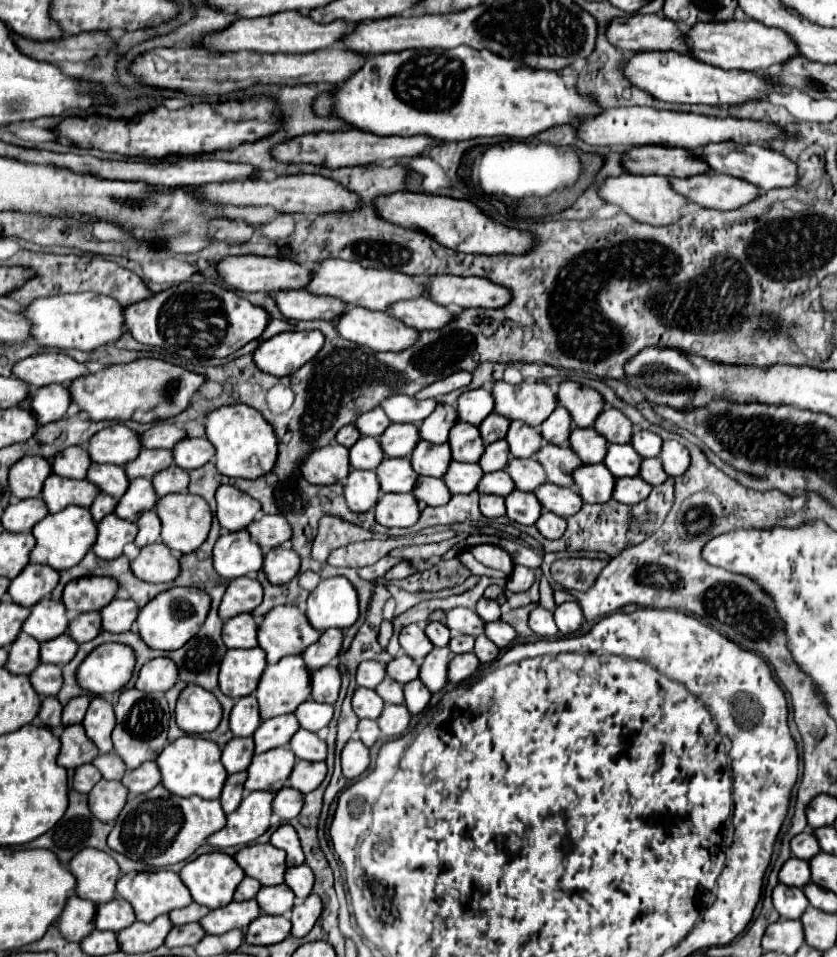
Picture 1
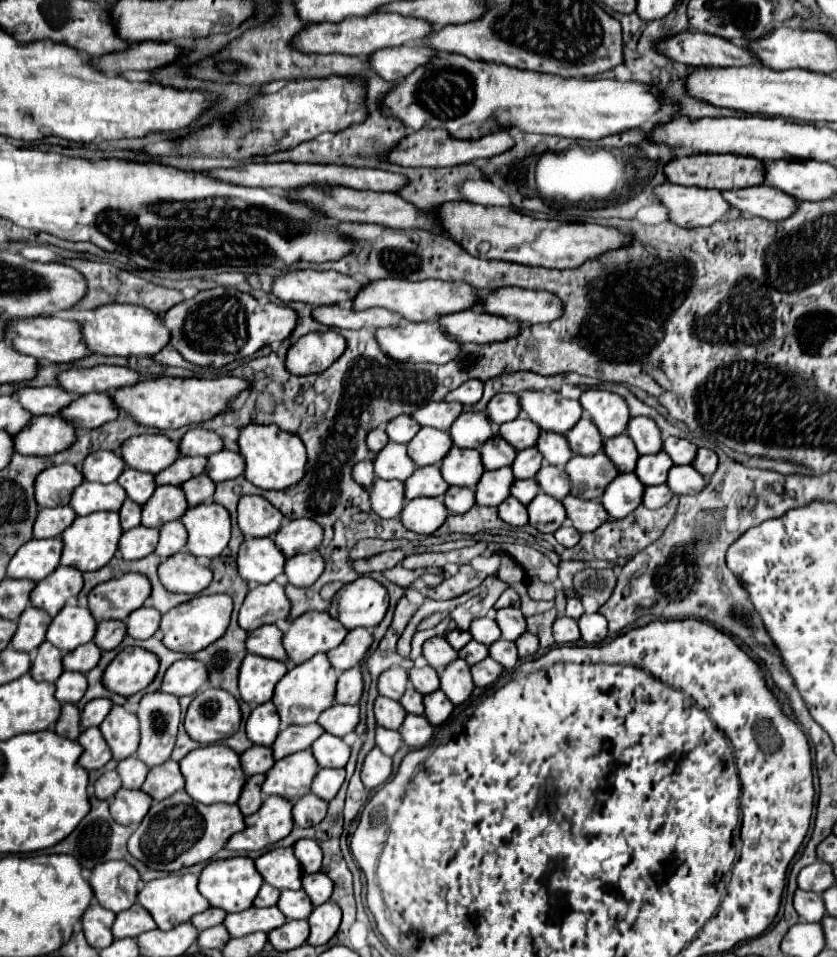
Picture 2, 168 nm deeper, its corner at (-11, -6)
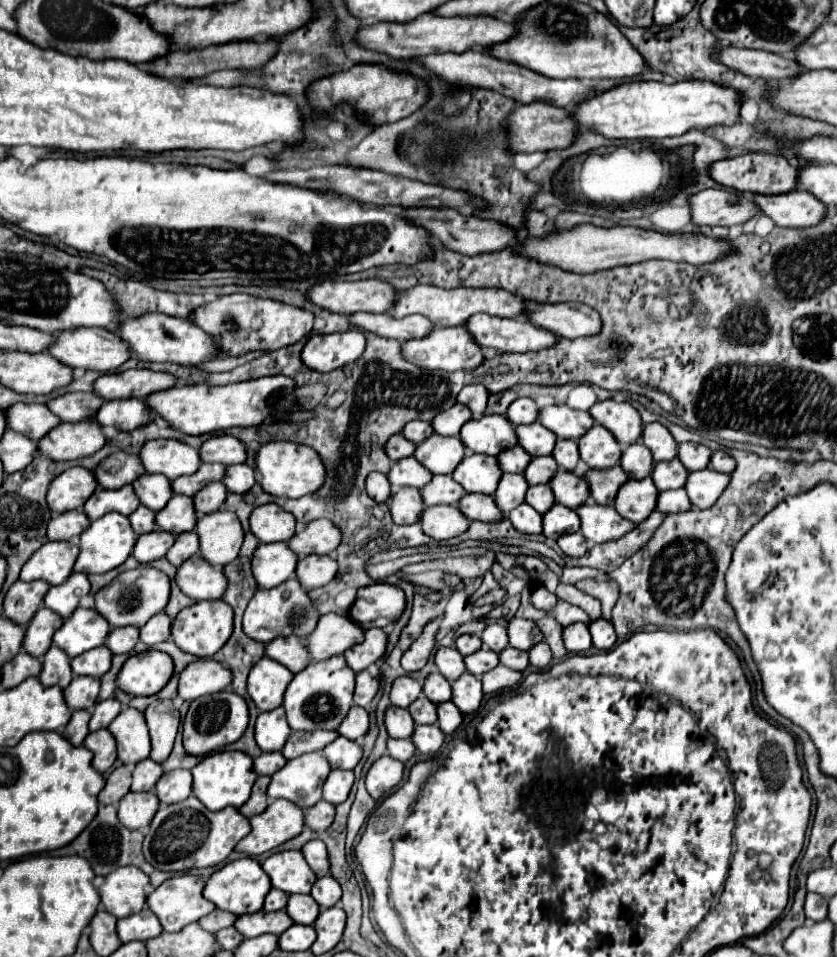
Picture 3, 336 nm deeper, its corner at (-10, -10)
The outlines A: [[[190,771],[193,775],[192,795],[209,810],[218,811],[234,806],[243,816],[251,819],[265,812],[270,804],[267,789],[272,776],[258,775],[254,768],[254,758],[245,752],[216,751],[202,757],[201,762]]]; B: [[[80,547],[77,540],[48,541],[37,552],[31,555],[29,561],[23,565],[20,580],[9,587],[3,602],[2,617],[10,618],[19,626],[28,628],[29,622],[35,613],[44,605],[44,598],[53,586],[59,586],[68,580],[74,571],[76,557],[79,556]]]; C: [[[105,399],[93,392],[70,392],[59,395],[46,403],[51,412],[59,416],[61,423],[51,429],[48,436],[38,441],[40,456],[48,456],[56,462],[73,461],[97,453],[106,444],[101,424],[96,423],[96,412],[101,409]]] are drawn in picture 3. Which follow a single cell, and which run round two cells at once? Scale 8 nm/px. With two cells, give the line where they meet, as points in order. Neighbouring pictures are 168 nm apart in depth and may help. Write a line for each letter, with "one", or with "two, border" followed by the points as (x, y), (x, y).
A: two, border (258, 775), (251, 786), (249, 797), (239, 808)
B: two, border (20, 580), (43, 579), (51, 587)
C: two, border (93, 419), (88, 418), (83, 421), (74, 422), (63, 421), (61, 423)

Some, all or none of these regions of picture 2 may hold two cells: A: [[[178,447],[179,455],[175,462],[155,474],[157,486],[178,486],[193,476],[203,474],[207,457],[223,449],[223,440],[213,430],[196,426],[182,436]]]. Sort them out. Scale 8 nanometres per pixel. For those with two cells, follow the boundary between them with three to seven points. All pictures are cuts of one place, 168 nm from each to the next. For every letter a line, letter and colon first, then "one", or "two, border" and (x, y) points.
A: two, border (179, 455), (204, 455), (206, 457)

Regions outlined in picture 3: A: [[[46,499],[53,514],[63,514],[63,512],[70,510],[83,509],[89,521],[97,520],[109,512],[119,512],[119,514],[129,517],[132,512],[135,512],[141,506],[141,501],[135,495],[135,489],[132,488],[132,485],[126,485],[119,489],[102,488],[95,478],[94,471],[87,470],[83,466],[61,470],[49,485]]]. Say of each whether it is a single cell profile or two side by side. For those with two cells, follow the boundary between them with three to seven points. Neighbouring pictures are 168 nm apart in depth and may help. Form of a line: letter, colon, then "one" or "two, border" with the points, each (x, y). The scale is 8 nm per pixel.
A: two, border (99, 486), (84, 502), (83, 508)

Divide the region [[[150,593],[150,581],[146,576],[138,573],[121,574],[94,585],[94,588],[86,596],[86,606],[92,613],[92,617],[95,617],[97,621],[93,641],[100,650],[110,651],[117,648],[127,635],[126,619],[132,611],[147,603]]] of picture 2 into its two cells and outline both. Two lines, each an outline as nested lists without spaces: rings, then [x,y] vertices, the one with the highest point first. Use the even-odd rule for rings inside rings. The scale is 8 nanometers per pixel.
[[[129,573],[111,577],[107,581],[94,585],[86,596],[86,606],[95,617],[97,623],[104,620],[123,620],[126,621],[132,611],[137,610],[147,603],[150,597],[151,584],[143,574]]]
[[[104,620],[97,623],[94,644],[100,650],[110,651],[123,641],[127,635],[126,623],[123,620]]]

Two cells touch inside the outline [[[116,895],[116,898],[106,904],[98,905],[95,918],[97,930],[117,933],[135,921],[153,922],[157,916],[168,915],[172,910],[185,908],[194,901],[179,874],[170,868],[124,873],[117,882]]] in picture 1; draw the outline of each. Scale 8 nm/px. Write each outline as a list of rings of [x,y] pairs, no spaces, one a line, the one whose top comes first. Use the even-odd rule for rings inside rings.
[[[170,868],[151,872],[124,873],[117,882],[116,895],[121,896],[131,904],[135,912],[136,921],[145,923],[153,922],[157,916],[168,915],[172,910],[185,908],[185,906],[189,906],[194,901],[189,888],[185,886],[179,874],[172,872]]]
[[[116,896],[113,900],[97,907],[95,927],[100,931],[119,932],[135,923],[133,907],[127,900]]]

